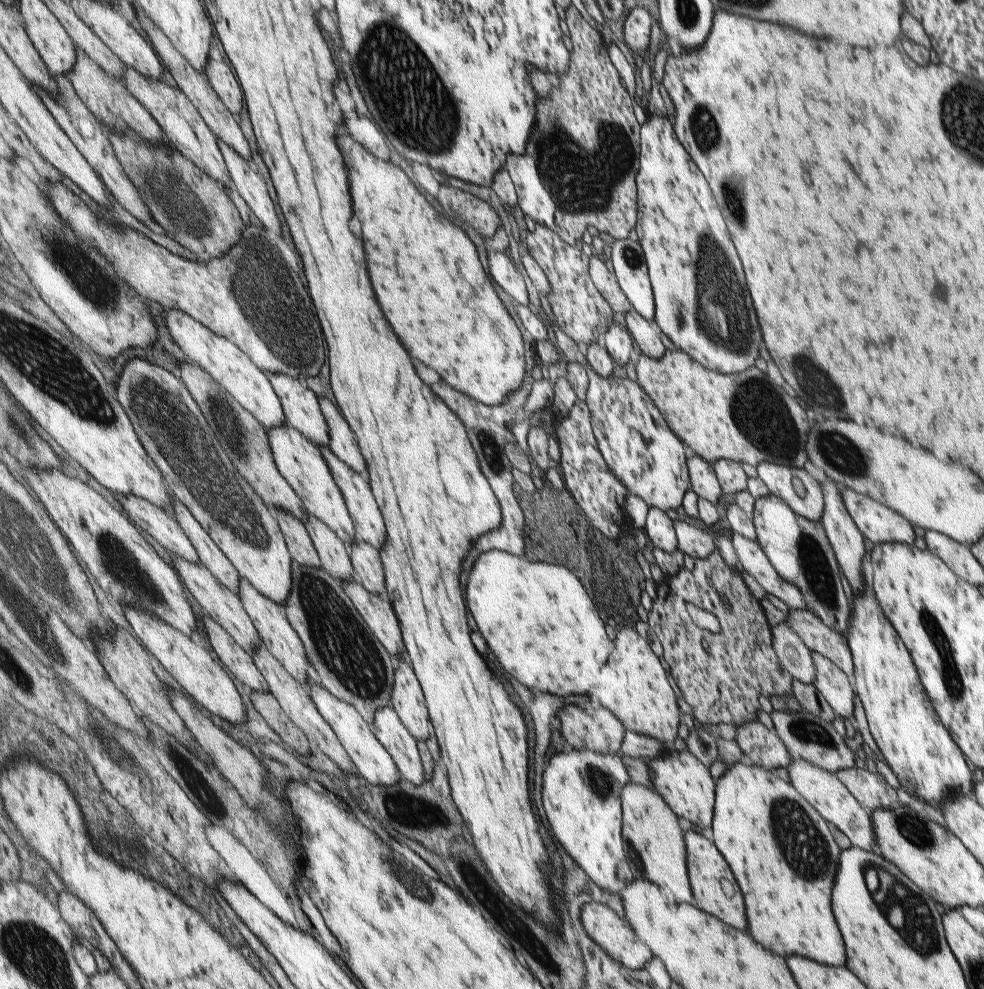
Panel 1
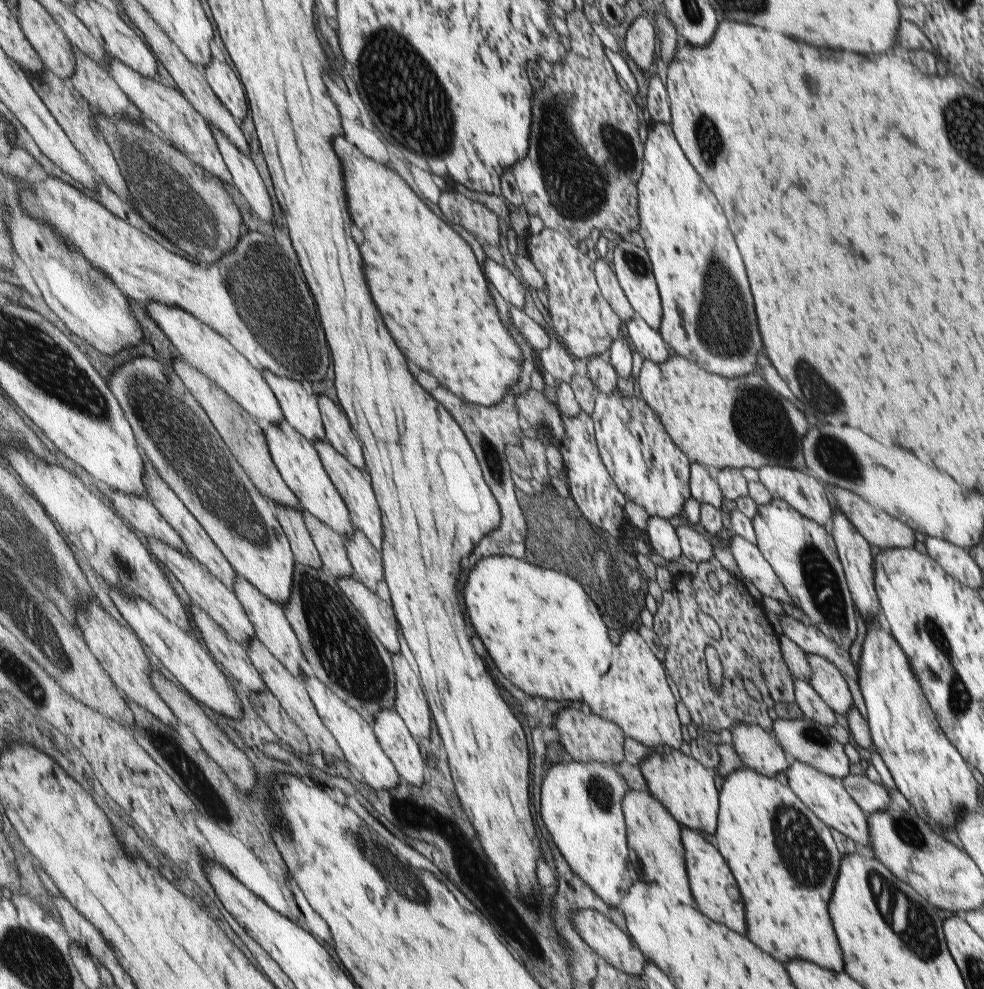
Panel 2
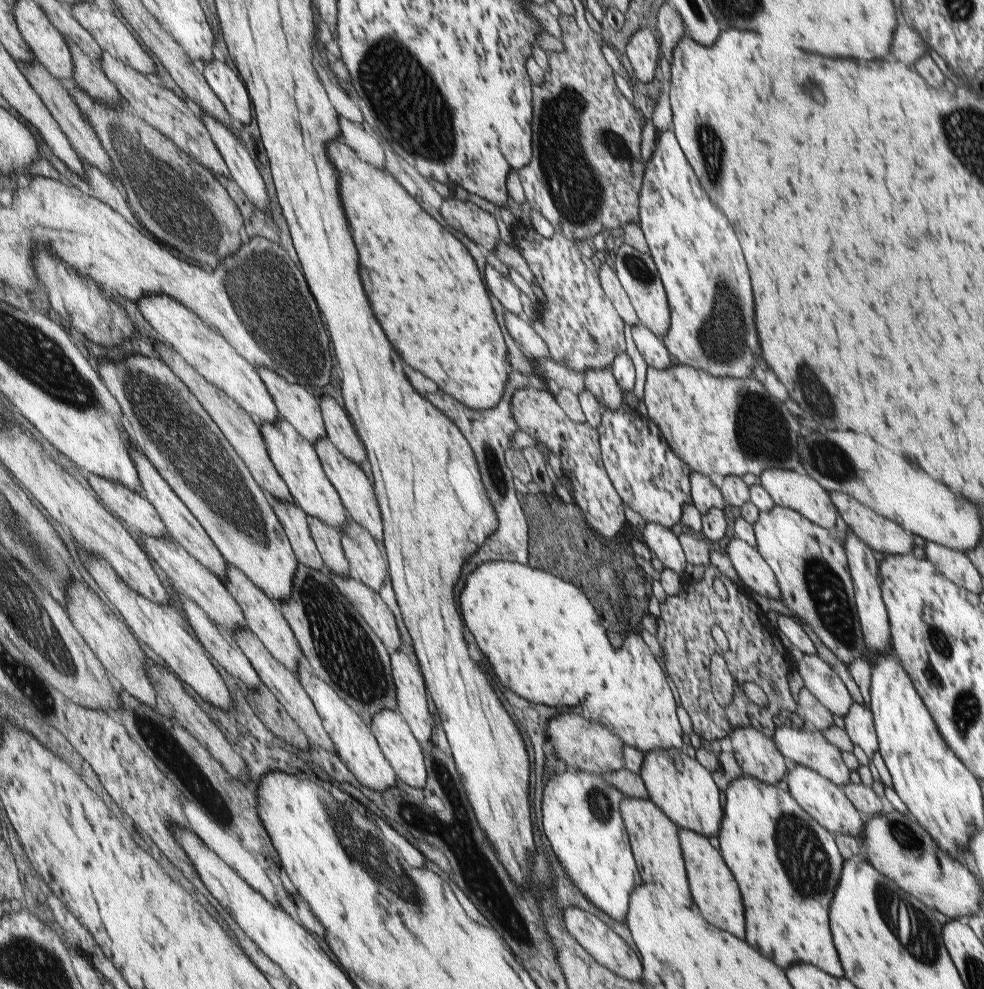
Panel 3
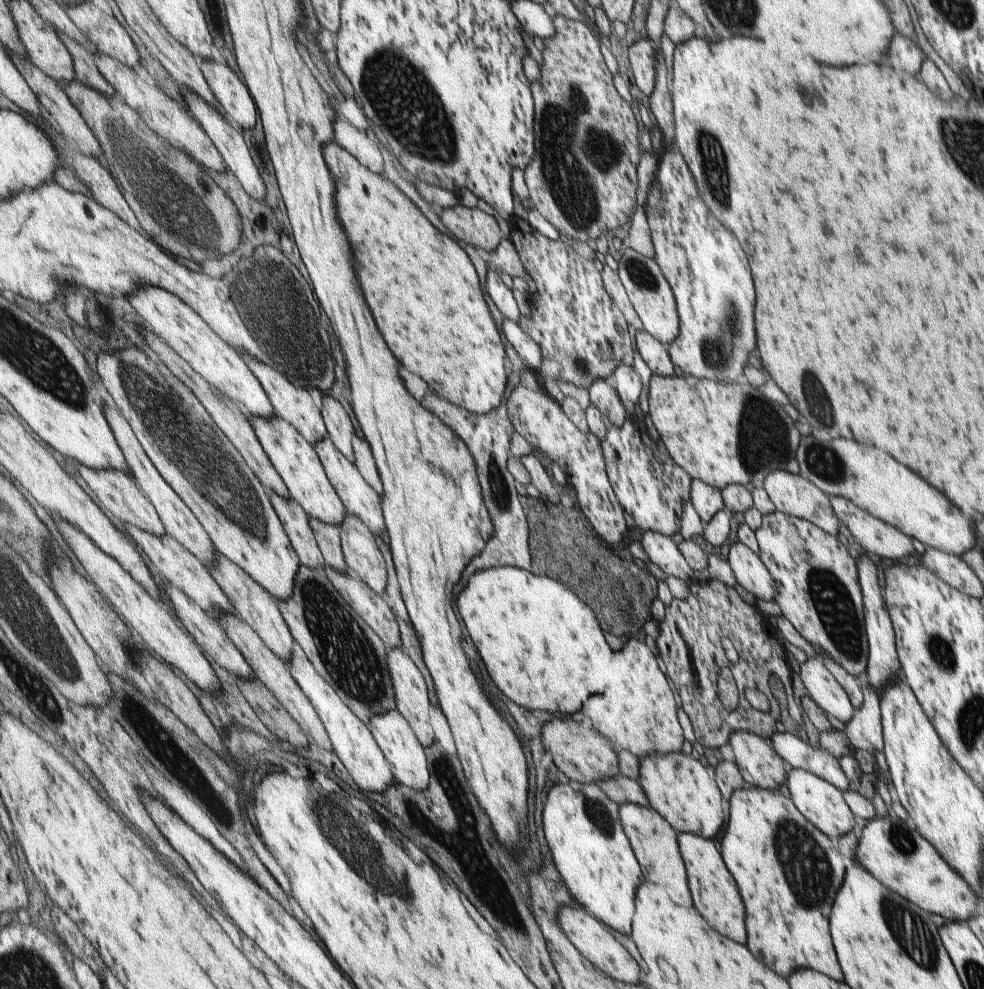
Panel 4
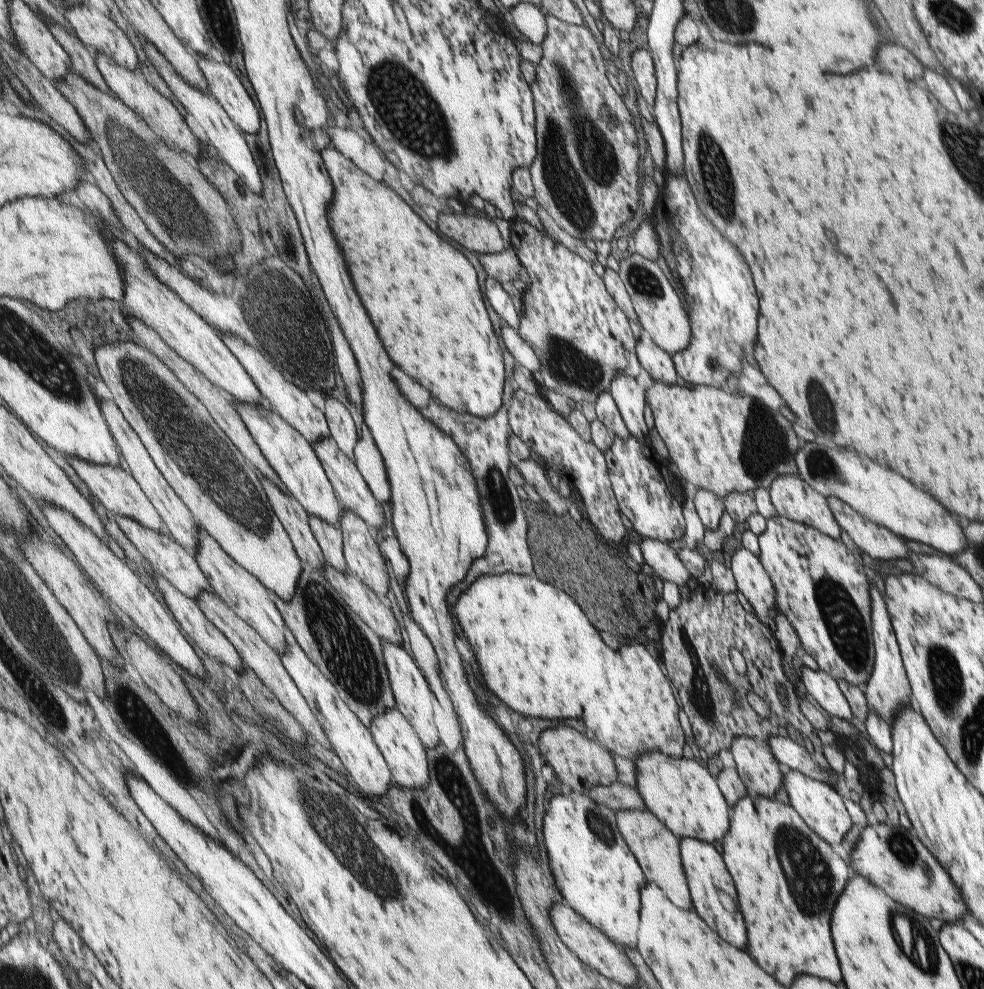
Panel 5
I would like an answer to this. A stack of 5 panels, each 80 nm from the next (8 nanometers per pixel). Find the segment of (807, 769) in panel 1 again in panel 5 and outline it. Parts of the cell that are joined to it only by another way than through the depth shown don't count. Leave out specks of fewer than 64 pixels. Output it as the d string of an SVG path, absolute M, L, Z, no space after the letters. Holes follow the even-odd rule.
M786 769L783 788L787 793L790 807L794 808L795 812L806 821L810 829L823 840L827 840L831 846L839 847L853 826L842 801L844 794L832 789L826 782L813 780L811 777L803 776L803 773L791 769Z

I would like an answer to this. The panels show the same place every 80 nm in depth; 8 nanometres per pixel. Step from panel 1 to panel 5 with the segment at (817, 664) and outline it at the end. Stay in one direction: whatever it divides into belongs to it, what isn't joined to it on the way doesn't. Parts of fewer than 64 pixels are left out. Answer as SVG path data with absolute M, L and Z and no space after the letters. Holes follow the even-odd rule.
M802 666L799 678L806 693L817 702L818 707L830 717L837 717L851 722L851 711L837 683L825 672L818 672Z

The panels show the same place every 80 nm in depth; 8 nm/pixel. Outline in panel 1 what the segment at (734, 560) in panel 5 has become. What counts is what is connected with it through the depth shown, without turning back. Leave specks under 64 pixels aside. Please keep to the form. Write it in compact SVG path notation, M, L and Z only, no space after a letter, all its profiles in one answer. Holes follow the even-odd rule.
M733 533L730 541L740 570L749 574L766 594L779 598L789 609L806 608L800 590L795 585L785 582L775 572L757 540L752 541L740 534Z

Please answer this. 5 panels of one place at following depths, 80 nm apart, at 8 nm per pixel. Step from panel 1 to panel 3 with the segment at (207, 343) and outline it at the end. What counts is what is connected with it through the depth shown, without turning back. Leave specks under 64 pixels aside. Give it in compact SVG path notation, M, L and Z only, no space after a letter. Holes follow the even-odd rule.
M162 294L142 297L136 305L146 322L165 343L169 343L184 356L211 384L223 389L223 392L238 401L259 424L275 423L281 418L278 405L275 404L274 397L258 369L222 333L211 328L196 312L172 296Z

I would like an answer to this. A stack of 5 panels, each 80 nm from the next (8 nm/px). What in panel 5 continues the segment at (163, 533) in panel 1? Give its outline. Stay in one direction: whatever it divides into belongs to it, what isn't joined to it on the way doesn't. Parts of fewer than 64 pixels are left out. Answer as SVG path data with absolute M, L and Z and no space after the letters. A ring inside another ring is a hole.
M78 456L69 457L69 464L81 480L85 482L91 494L109 511L121 516L127 515L150 529L168 533L168 526L165 524L158 508L155 508L153 501L147 496L147 493L142 489L142 485L132 474L127 474L121 467L100 465L99 463L83 460Z

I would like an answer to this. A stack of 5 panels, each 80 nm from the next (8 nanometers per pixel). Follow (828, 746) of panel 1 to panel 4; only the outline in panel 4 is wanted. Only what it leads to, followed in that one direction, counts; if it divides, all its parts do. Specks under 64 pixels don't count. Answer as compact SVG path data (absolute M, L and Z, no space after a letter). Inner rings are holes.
M781 730L779 733L774 733L770 736L774 744L774 751L784 760L787 761L789 768L803 769L813 773L815 776L827 781L842 791L848 790L848 781L840 770L838 760L824 752L819 746L817 750L811 748L808 742L802 735L793 736Z

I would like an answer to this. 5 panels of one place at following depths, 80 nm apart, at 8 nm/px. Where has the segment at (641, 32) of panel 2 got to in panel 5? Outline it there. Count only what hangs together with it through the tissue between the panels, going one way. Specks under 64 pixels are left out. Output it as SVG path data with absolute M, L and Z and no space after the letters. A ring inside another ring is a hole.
M638 49L632 53L630 67L634 81L639 88L639 94L645 100L647 107L651 110L656 97L656 80L652 58L648 50Z

